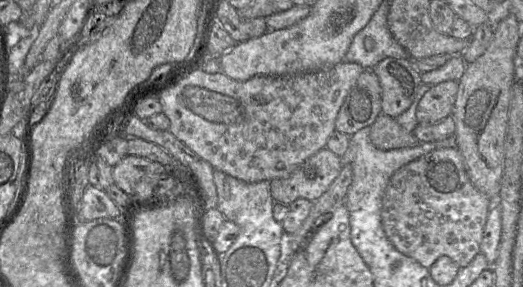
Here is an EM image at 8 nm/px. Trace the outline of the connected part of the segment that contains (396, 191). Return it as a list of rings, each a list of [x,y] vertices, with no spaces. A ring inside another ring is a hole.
[[[456,148],[434,150],[393,173],[384,191],[381,222],[387,239],[400,253],[429,269],[441,256],[449,257],[459,268],[466,267],[480,252],[484,226],[492,200],[471,183],[463,156]]]

